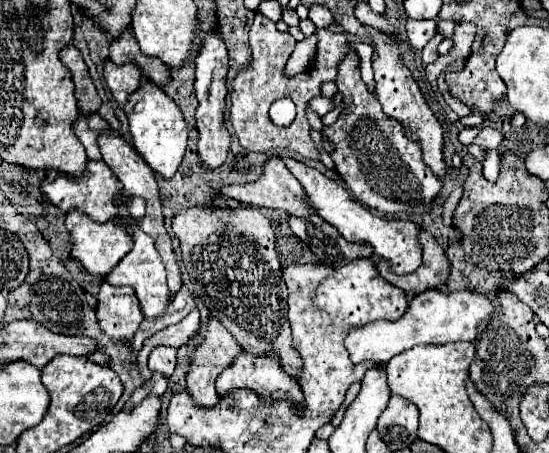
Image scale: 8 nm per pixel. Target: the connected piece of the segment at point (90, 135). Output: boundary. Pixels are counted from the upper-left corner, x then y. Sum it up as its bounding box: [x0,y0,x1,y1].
[74,114,112,160]

